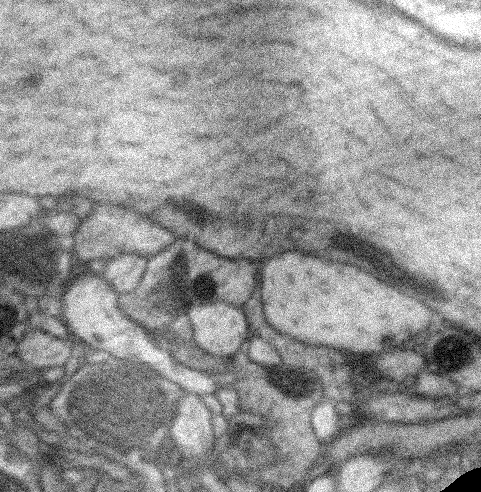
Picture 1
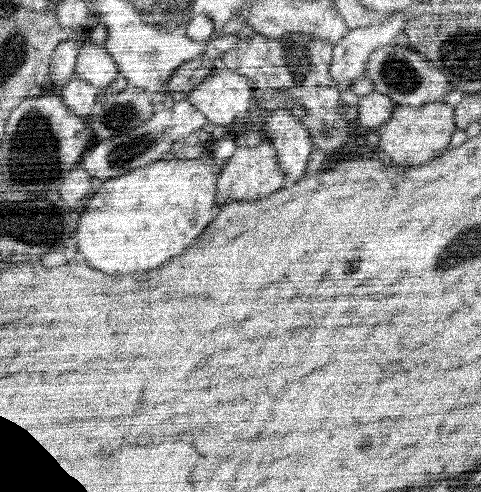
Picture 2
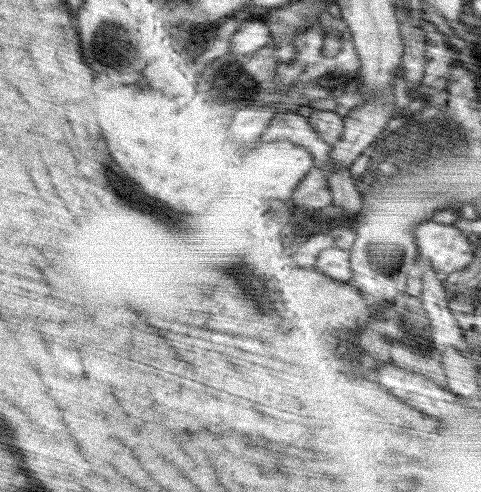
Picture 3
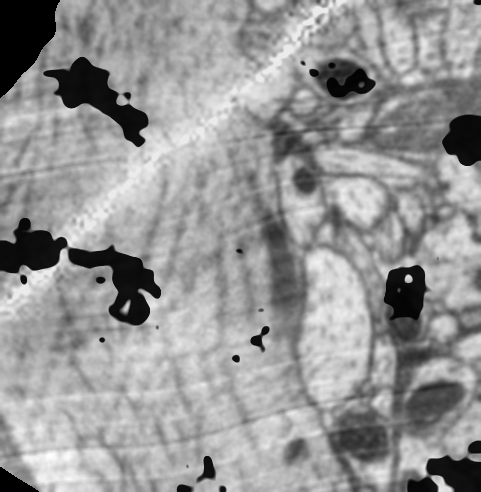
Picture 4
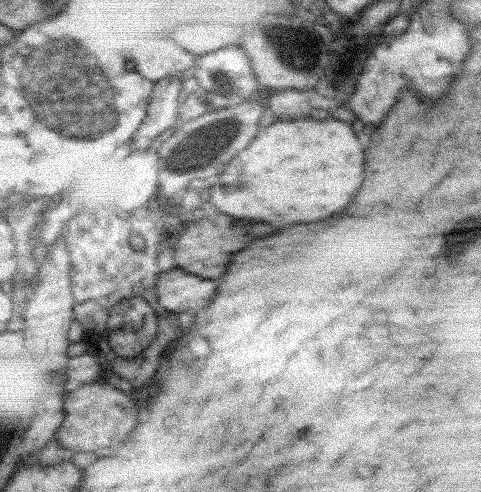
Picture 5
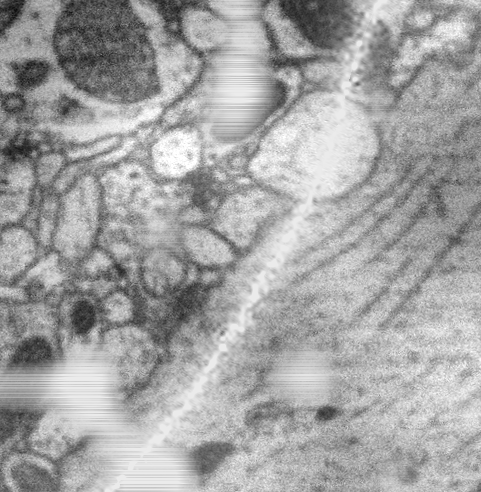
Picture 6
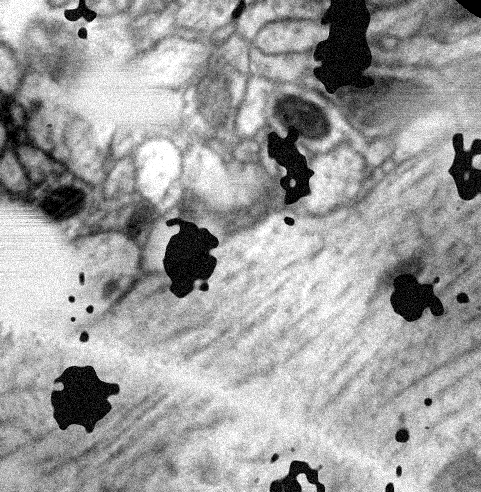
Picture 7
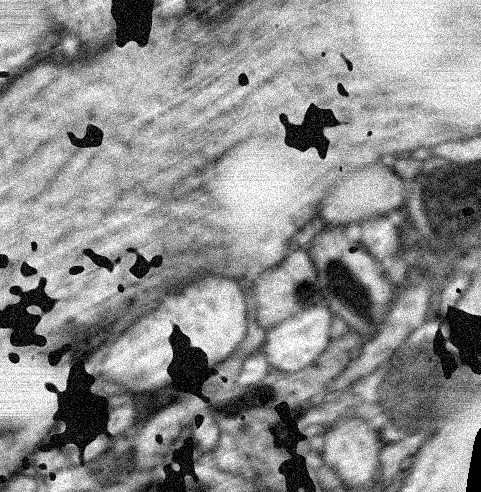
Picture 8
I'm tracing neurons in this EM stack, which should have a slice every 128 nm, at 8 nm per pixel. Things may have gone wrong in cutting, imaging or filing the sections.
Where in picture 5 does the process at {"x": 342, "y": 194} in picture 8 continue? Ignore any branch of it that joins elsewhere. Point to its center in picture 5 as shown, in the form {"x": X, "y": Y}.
{"x": 100, "y": 414}

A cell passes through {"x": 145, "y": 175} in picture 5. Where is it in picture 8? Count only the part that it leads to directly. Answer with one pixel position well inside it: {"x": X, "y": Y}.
{"x": 294, "y": 344}

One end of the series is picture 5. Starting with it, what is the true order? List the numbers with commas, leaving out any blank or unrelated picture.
5, 6, 2, 7, 4, 3, 1, 8

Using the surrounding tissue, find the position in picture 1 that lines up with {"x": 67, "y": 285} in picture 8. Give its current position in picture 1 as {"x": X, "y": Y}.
{"x": 421, "y": 222}

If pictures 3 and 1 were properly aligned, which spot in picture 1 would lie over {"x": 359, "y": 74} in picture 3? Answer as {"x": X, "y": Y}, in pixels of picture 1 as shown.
{"x": 221, "y": 439}

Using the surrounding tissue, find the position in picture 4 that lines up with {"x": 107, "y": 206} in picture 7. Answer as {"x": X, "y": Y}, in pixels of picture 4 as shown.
{"x": 379, "y": 281}

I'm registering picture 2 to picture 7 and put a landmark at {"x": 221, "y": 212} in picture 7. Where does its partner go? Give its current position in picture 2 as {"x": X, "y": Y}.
{"x": 300, "y": 151}

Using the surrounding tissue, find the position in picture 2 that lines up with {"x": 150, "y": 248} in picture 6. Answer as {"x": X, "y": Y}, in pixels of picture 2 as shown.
{"x": 313, "y": 110}

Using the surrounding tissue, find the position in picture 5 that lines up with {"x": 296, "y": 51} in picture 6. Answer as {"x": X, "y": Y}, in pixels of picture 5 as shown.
{"x": 260, "y": 81}

